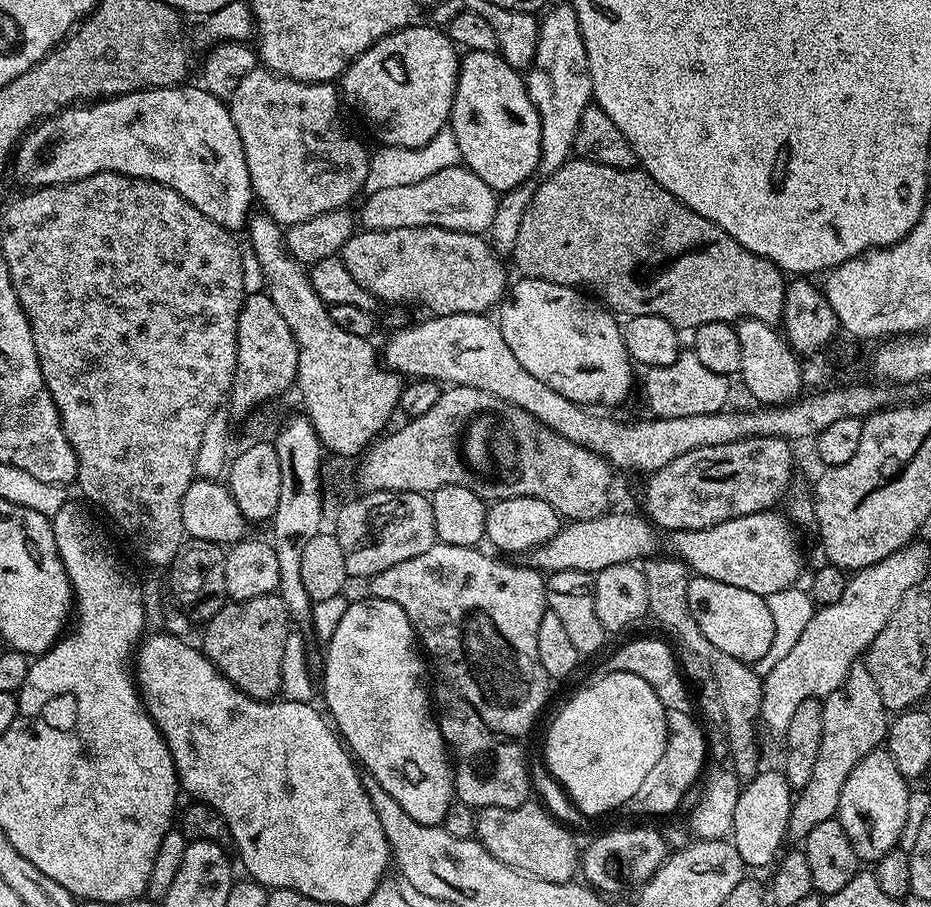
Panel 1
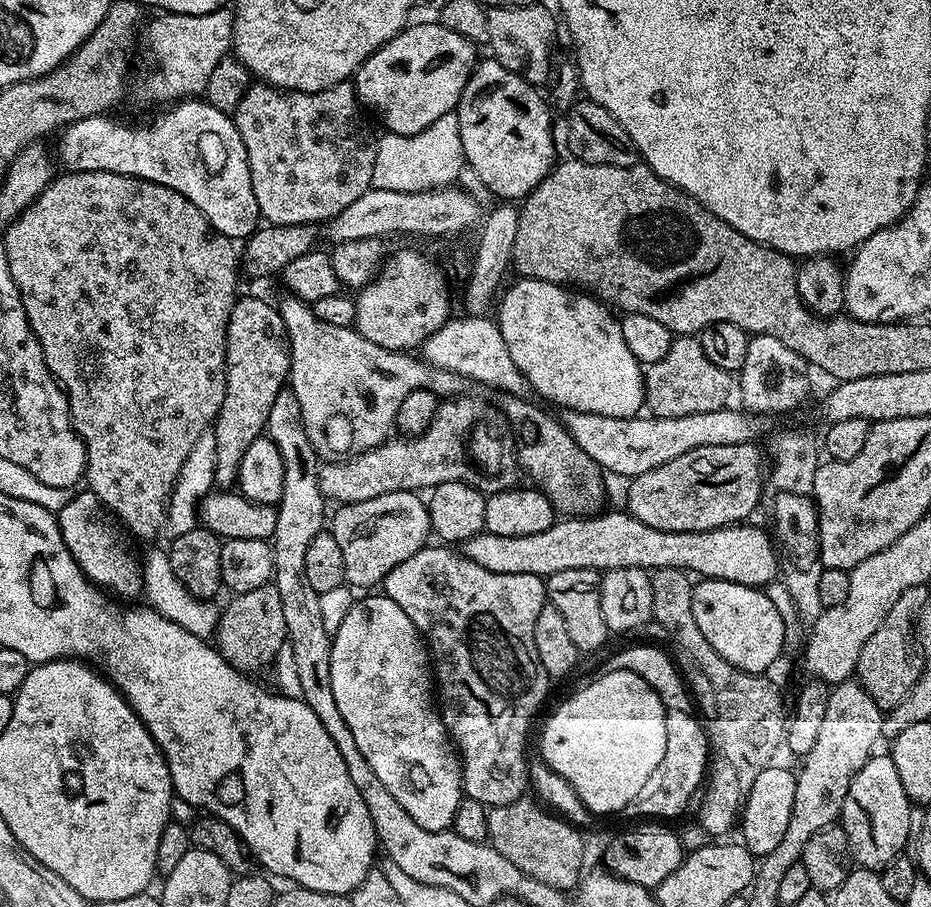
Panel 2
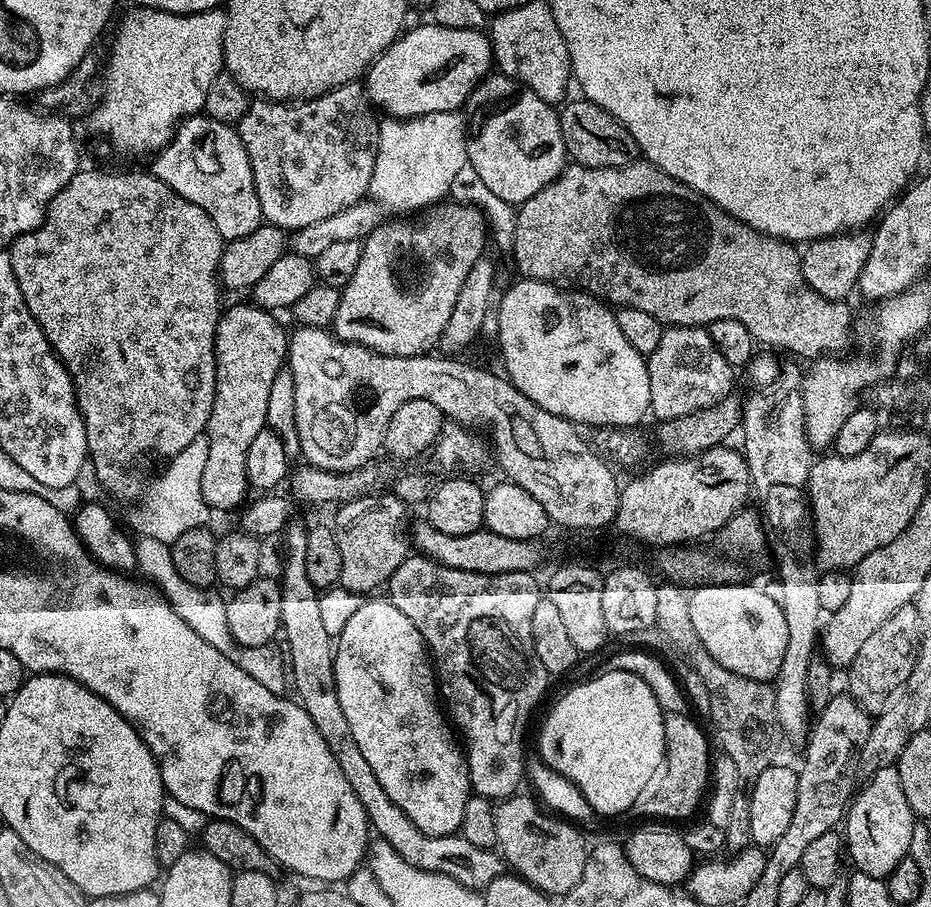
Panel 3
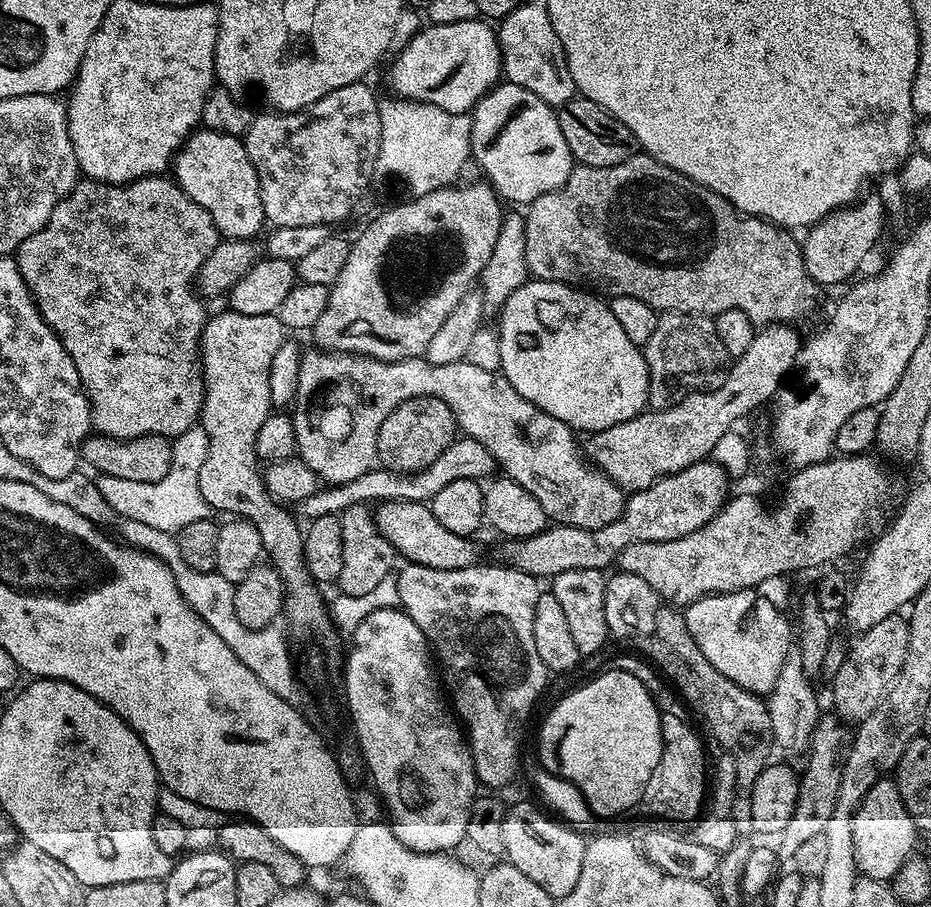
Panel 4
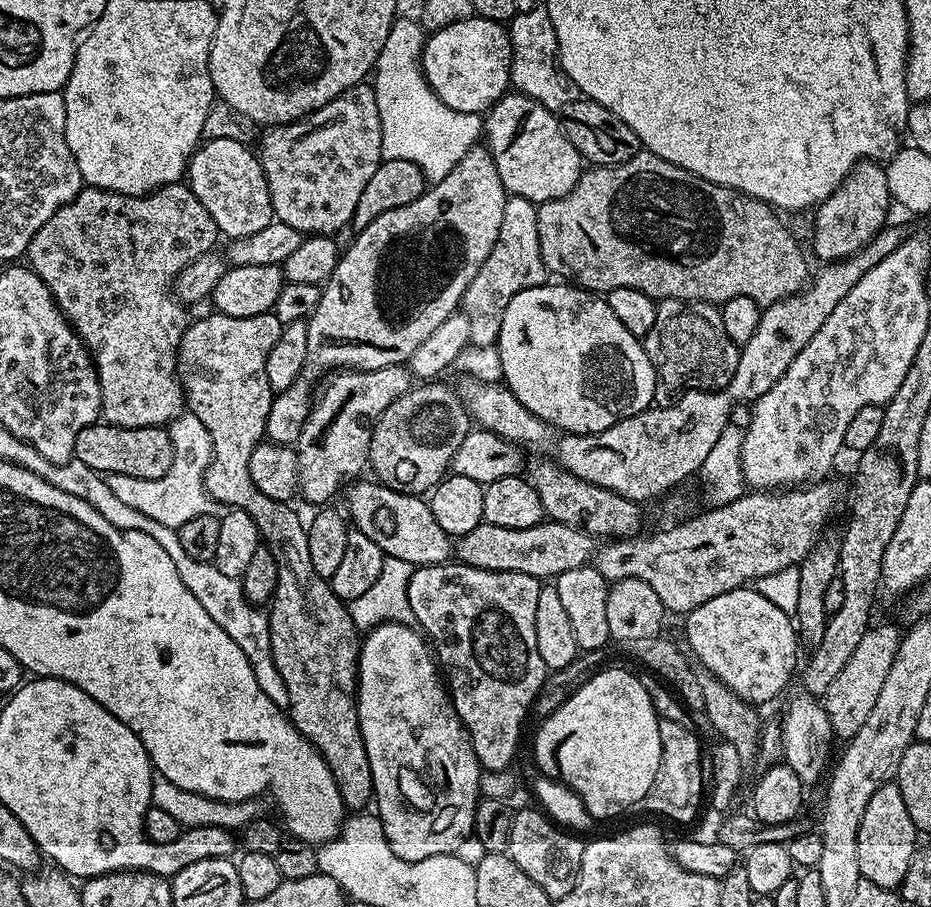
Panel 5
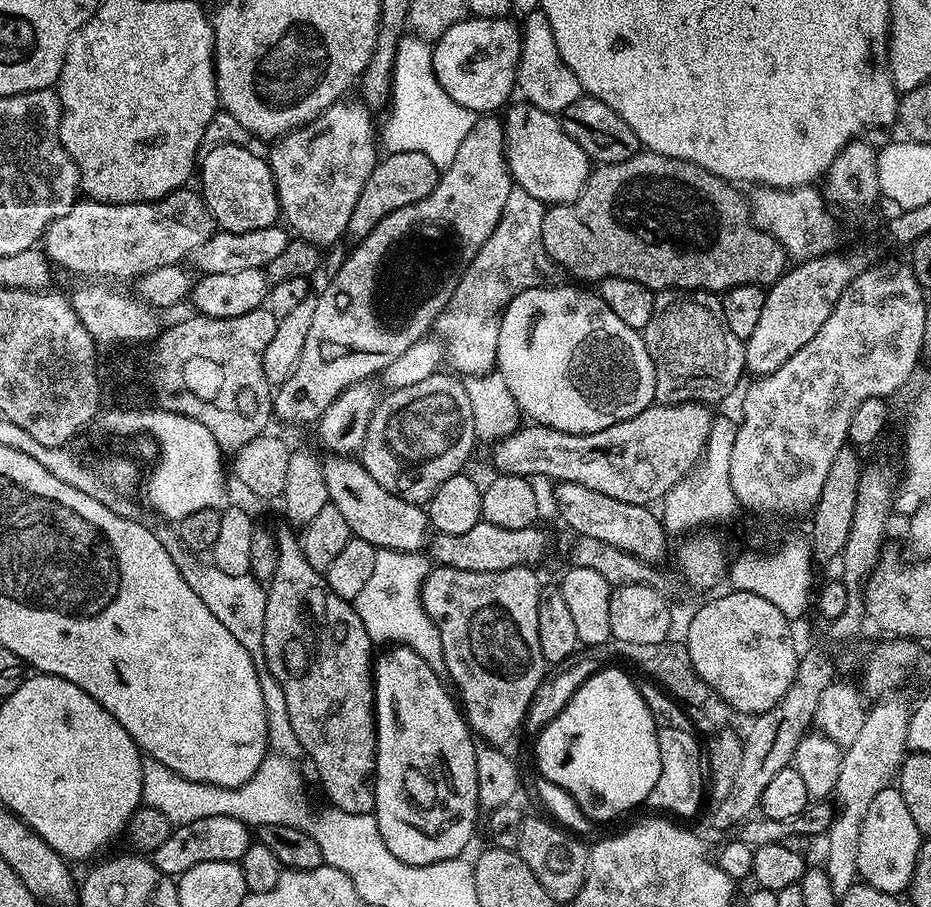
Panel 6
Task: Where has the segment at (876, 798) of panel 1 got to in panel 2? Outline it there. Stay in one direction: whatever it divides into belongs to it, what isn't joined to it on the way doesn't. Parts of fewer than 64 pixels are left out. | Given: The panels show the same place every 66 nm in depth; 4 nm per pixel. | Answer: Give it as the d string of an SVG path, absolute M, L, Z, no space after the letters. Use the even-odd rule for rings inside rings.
M872 755L850 782L839 818L839 823L846 830L851 863L873 870L885 868L895 856L905 851L910 834L910 814L914 807L906 790L902 790L891 755L880 755Z

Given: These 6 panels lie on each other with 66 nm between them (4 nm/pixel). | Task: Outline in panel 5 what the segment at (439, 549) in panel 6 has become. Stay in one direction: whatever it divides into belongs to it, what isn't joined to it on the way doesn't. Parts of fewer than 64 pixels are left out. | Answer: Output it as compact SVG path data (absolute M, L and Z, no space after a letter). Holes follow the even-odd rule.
M549 519L526 526L526 530L509 530L506 526L482 523L474 526L470 534L459 537L454 544L455 559L461 564L469 564L478 570L530 574L537 578L554 578L566 570L585 567L597 551L597 537Z

